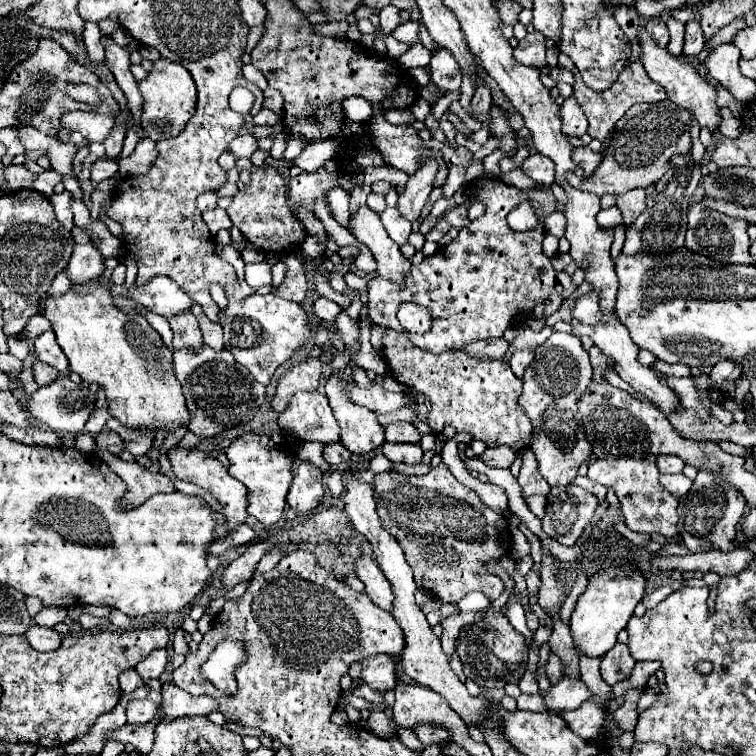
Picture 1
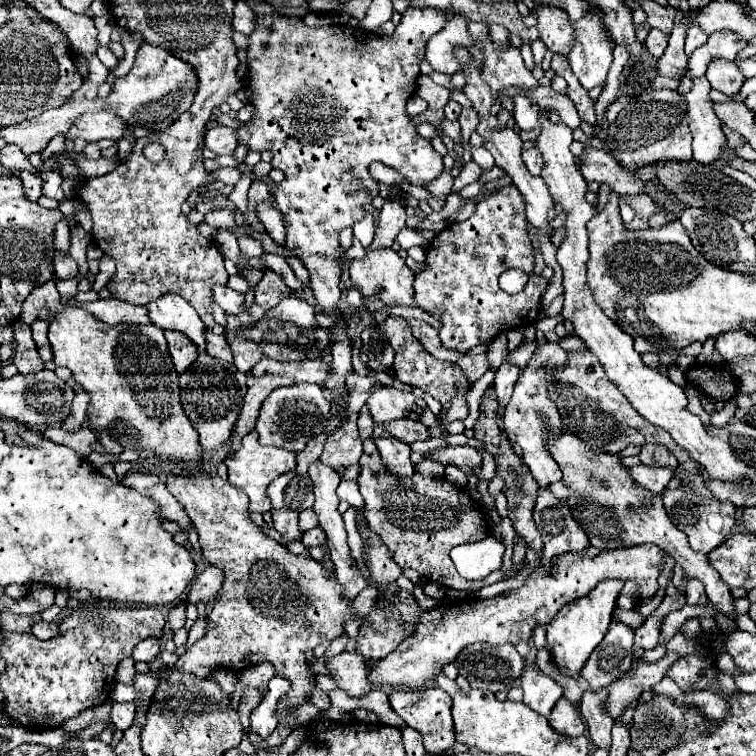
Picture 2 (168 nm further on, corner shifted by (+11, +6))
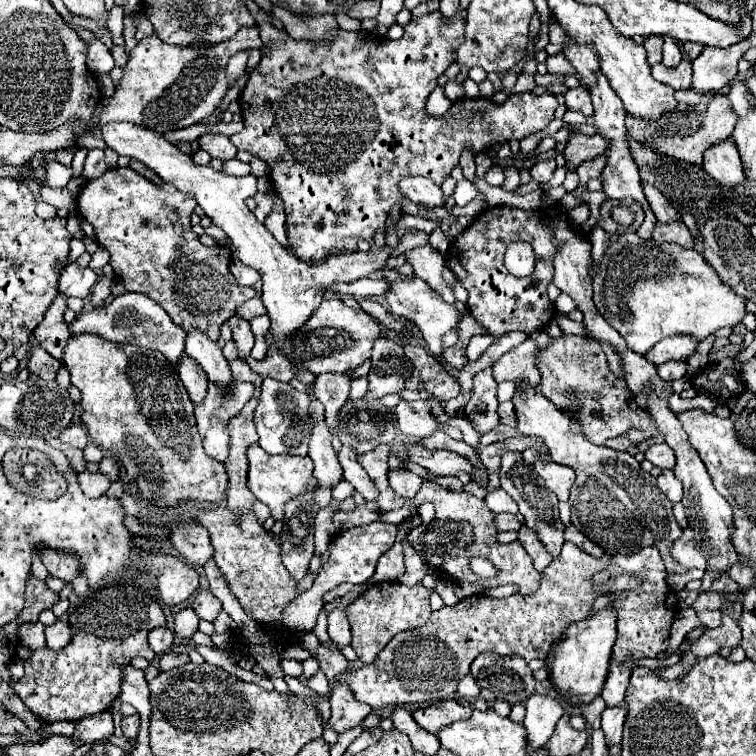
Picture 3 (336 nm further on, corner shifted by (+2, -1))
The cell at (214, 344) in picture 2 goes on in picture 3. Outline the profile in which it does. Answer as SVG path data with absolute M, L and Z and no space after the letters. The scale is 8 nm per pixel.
M228 360L228 364L230 364L230 368L232 368L232 376L236 378L236 380L246 380L246 382L252 382L254 386L260 386L262 384L262 376L258 376L244 360Z

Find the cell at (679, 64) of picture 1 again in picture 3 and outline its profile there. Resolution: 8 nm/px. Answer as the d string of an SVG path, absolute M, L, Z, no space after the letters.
M726 138L718 144L712 144L704 152L702 168L728 188L732 188L734 184L740 184L744 180L744 168L742 168L738 148L734 148L732 138Z

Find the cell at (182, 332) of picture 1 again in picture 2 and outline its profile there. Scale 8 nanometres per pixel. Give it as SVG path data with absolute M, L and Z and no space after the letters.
M167 331L165 337L167 337L167 345L169 345L169 353L171 353L175 371L185 373L195 363L197 355L199 355L197 347L187 337L183 337L183 333Z

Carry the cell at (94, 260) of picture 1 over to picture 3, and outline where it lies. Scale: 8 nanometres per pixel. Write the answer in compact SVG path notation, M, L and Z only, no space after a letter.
M68 264L60 276L58 290L64 296L76 296L76 298L86 298L92 292L92 286L96 284L98 274L90 268L82 268L78 264Z

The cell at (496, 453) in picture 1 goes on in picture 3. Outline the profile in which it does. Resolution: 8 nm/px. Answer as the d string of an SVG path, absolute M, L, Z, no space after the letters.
M406 444L408 450L408 458L416 464L420 464L422 468L430 470L436 476L456 476L458 472L466 472L466 474L474 474L476 468L470 464L470 460L466 460L464 456L458 456L454 452L446 452L446 450L426 450L422 444Z

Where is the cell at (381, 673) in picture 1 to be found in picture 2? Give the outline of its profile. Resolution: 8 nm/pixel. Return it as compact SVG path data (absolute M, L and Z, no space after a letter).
M339 653L327 661L327 673L337 681L337 687L341 687L349 697L363 697L371 691L369 679L367 679L367 663L359 653Z

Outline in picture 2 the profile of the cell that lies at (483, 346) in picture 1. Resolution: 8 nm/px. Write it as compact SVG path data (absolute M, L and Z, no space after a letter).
M411 317L411 319L405 319L405 321L407 321L413 337L415 337L425 349L429 349L429 353L433 353L433 357L437 357L437 359L441 359L441 361L453 361L453 363L461 357L457 351L449 351L449 349L445 349L445 347L441 345L437 331L435 331L429 323L425 323L425 321L421 321L421 319L413 319L413 317Z

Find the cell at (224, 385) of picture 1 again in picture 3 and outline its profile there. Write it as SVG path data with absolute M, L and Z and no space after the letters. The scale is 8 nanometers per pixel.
M232 380L230 392L222 392L216 384L208 384L208 394L202 404L196 404L194 414L198 422L198 430L202 436L202 444L208 456L218 462L228 458L228 420L236 416L244 404L252 398L254 386L250 382Z

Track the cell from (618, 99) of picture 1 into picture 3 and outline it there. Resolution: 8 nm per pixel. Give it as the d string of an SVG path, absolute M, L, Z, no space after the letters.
M562 52L556 54L556 56L548 56L546 68L548 68L550 74L568 74L568 76L576 76L578 82L580 82L580 88L586 88L584 80L574 72L574 68L570 68L570 64L568 64L568 60L562 56Z

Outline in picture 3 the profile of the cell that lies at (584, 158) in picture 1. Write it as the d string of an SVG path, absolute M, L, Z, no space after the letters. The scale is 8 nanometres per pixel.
M642 182L642 190L646 194L646 200L652 208L652 212L656 214L656 218L660 222L670 222L670 220L678 220L678 212L672 208L672 204L666 200L666 196L662 192L658 192L658 188L654 188L652 184L644 184Z

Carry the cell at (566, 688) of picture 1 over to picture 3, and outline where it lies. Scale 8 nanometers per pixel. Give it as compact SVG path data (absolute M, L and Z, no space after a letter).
M532 694L526 700L526 718L524 718L528 742L532 746L546 744L562 714L564 714L564 708L556 698L546 694Z

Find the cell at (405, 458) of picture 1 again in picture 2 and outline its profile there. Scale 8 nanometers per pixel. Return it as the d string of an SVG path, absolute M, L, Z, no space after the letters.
M379 437L375 441L383 465L397 477L411 477L413 475L413 463L409 459L409 445L397 441L395 437Z

